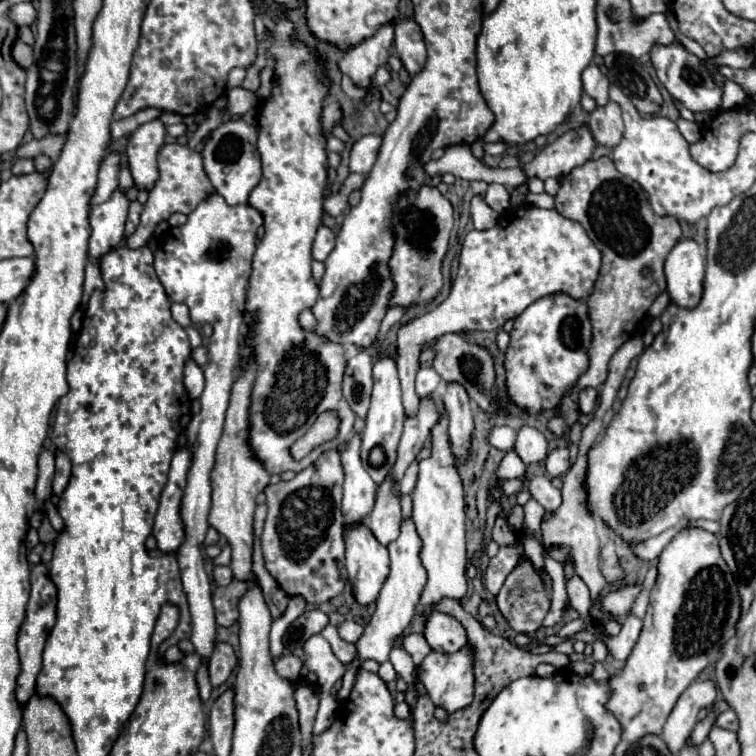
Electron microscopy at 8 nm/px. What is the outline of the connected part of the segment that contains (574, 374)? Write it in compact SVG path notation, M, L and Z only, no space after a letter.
M550 295L532 303L514 319L510 331L510 343L504 357L508 401L530 415L558 409L560 401L588 369L590 341L592 327L586 303L576 301L570 295Z

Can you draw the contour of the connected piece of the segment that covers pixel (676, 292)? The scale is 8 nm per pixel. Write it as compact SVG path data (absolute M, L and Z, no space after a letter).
M680 239L666 257L666 281L672 301L680 307L696 307L704 287L704 255L694 239Z

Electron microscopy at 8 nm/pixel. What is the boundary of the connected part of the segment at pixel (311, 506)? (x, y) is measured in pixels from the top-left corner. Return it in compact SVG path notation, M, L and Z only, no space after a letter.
M332 449L332 451L324 451L316 459L316 463L300 471L292 481L280 481L278 485L268 485L264 489L268 515L264 521L260 543L262 543L266 569L288 595L300 595L306 599L306 603L312 605L322 605L332 597L340 595L348 579L344 567L344 537L342 537L344 521L340 511L342 483L344 483L344 471L340 463L340 453Z

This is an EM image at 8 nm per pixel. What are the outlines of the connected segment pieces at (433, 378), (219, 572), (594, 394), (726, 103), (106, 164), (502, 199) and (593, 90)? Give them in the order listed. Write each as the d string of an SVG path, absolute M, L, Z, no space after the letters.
M420 367L420 371L416 373L416 393L418 397L424 395L432 395L436 391L436 387L440 385L440 375L432 369L432 367Z
M214 567L214 581L216 585L228 585L232 581L232 571L230 567Z
M588 387L588 389L582 389L578 393L578 407L580 407L580 413L584 415L590 415L594 409L596 409L596 399L598 399L598 391Z
M726 81L722 85L722 109L724 111L740 107L744 101L746 101L746 93L742 91L740 85L736 85L734 81Z
M108 155L102 161L100 175L98 175L98 187L96 187L94 195L92 195L92 205L108 201L110 195L116 191L116 187L118 187L118 171L120 171L118 163L120 163L118 155Z
M490 183L486 193L484 193L484 201L498 213L506 213L510 209L510 195L506 191L504 185L498 183Z
M590 63L584 71L582 71L582 83L584 83L584 93L588 93L592 99L596 99L596 103L608 103L608 77L602 75L602 71L598 69L596 63Z

